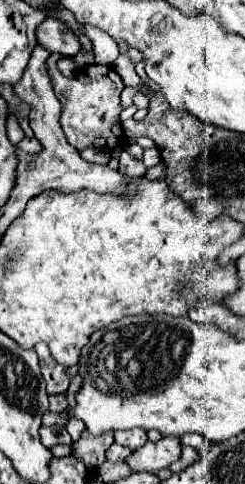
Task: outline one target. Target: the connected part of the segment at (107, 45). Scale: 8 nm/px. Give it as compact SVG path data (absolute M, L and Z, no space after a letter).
M82 25L82 31L84 31L84 35L86 35L86 37L92 41L92 45L94 45L96 63L112 65L112 63L118 59L118 55L120 55L118 45L116 45L116 41L114 41L108 33L96 29L94 25Z

